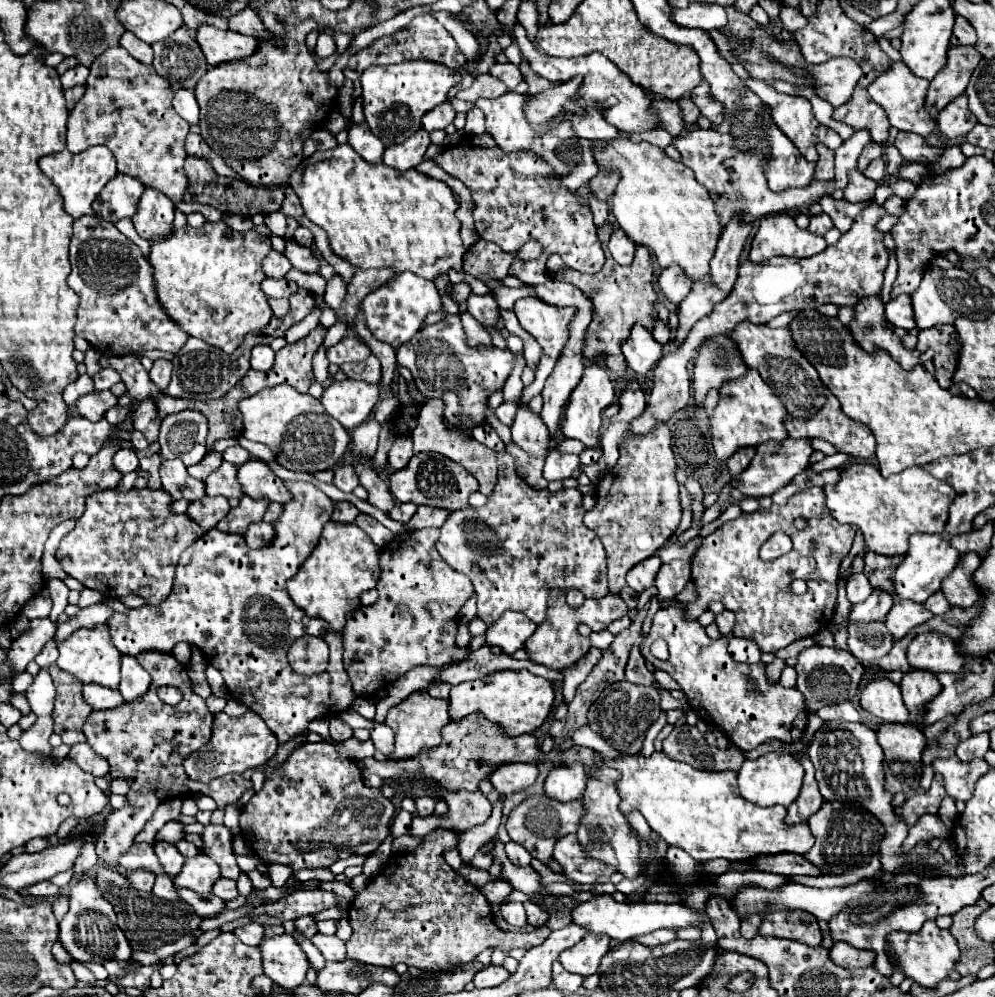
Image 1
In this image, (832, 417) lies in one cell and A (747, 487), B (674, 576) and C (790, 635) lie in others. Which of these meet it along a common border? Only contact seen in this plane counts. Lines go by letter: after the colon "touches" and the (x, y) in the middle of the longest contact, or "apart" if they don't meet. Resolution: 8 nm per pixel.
A: touches (799, 438)
B: apart
C: apart

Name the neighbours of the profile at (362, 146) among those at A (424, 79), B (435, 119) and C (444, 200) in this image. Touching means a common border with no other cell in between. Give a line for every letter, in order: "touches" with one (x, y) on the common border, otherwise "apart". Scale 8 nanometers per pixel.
A: touches (373, 134)
B: apart
C: touches (361, 156)

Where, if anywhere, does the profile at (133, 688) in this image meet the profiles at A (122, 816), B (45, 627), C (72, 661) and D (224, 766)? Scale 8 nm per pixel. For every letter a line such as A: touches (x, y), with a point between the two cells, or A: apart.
A: touches (150, 680)
B: apart
C: touches (120, 671)
D: apart

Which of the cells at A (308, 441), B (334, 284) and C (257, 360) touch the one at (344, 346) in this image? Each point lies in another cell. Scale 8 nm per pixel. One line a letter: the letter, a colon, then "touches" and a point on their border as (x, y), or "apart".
A: apart
B: apart
C: apart

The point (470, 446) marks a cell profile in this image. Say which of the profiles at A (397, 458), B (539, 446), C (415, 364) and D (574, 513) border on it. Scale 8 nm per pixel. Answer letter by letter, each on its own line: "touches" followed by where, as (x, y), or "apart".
A: touches (412, 444)
B: apart
C: touches (444, 417)
D: touches (497, 474)

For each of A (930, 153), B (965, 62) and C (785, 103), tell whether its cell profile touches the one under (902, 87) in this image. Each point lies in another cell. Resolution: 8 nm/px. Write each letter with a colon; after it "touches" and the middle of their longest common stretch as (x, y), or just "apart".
A: touches (914, 133)
B: touches (924, 103)
C: apart

